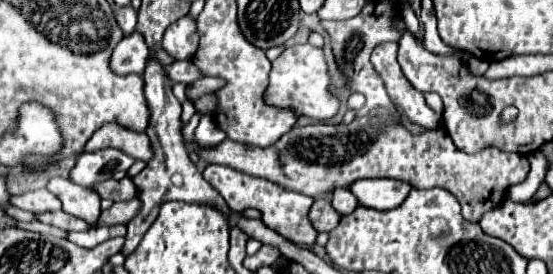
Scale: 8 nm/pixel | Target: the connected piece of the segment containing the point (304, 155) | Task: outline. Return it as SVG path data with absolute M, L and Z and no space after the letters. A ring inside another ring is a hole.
M387 115L359 117L349 125L295 125L267 149L225 139L215 147L199 147L191 141L187 151L197 153L207 163L227 165L309 197L325 195L325 191L333 193L333 189L349 187L353 181L363 177L399 179L415 189L443 187L459 199L463 217L473 223L479 223L483 213L505 199L507 187L525 181L529 175L529 161L519 153L505 153L493 145L481 149L479 153L465 153L453 145L443 127L413 135L403 125L393 125Z

